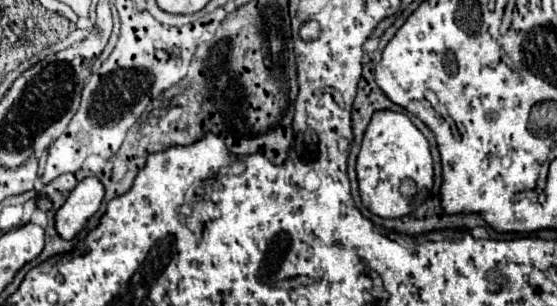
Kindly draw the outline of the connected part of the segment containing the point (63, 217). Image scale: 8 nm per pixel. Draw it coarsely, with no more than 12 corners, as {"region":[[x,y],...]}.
{"region":[[84,178],[56,212],[62,240],[76,238],[98,212],[106,188]]}

